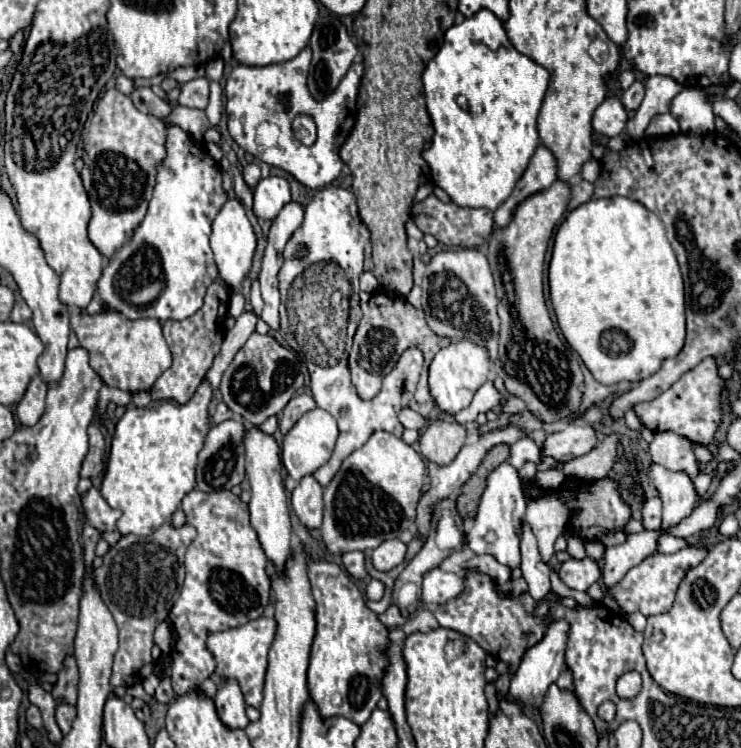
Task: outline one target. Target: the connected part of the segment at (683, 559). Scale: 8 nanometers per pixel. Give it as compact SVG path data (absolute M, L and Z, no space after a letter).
M683 548L675 554L653 554L649 558L645 558L639 566L631 568L621 582L617 582L617 586L611 586L607 590L607 594L617 602L617 606L625 612L641 612L643 616L653 616L653 614L661 614L667 612L673 604L675 592L679 582L683 580L683 576L687 574L689 568L697 566L703 558L707 556L707 550L697 550L697 548Z

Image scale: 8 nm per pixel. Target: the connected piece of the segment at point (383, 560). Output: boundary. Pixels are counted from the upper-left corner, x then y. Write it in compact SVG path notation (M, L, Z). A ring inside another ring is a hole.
M399 538L385 540L381 546L377 546L373 550L373 556L371 556L373 566L377 570L391 570L391 568L395 568L397 564L403 562L405 550L407 550L407 546Z

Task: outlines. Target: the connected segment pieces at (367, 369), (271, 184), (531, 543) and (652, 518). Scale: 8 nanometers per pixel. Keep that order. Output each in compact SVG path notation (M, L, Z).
M375 292L373 298L367 304L361 304L363 308L363 320L355 332L353 348L349 352L349 370L353 378L353 386L357 388L357 394L363 400L371 400L379 394L381 382L385 374L391 372L395 366L397 358L409 350L409 348L419 348L425 354L425 364L421 370L419 386L413 396L413 410L419 412L421 416L427 416L433 410L433 396L429 394L429 384L427 384L427 370L435 354L449 342L447 338L439 338L437 334L431 332L431 328L425 322L425 314L421 310L415 310L405 298L399 296L387 296L383 292Z
M267 176L255 188L253 212L257 218L273 220L289 200L291 200L289 182L281 176Z
M523 522L521 528L521 570L523 578L529 584L529 594L535 600L543 600L549 592L549 566L541 562L539 550L537 550L537 538L531 532L531 526Z
M651 498L645 502L641 510L641 522L645 530L659 530L661 528L661 500Z

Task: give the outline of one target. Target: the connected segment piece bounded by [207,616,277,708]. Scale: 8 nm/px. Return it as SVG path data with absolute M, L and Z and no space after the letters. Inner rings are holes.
M261 616L257 620L247 622L245 626L231 628L227 632L209 634L209 640L207 640L207 648L217 658L217 674L221 678L235 678L239 682L241 690L243 690L245 702L249 706L255 706L255 708L259 708L261 700L263 700L267 654L269 654L269 648L273 644L273 640L275 640L275 634L277 634L275 618Z

